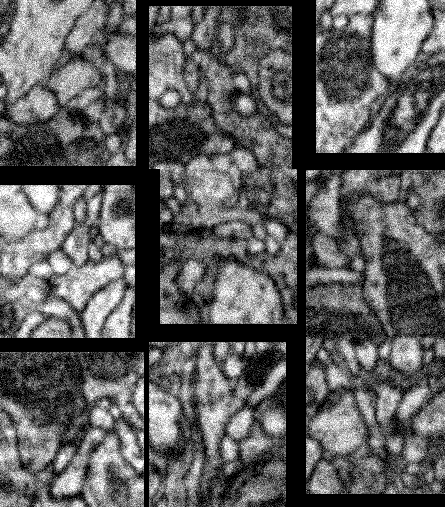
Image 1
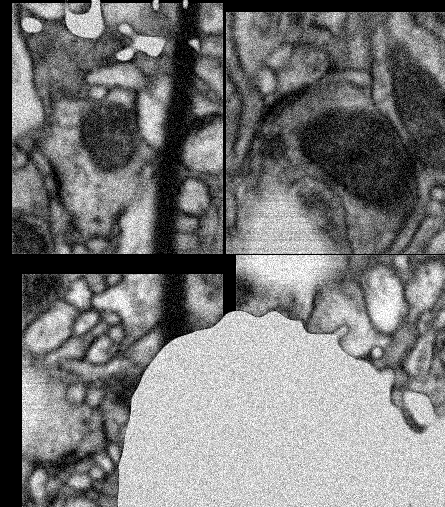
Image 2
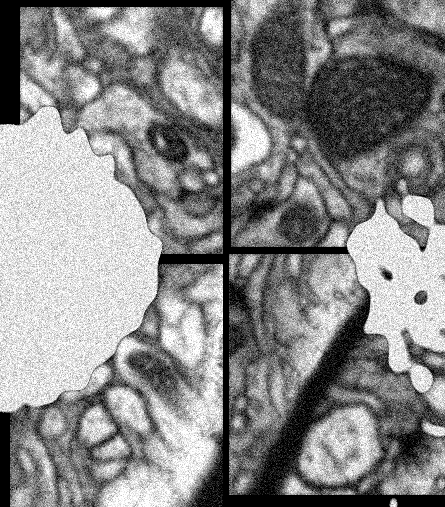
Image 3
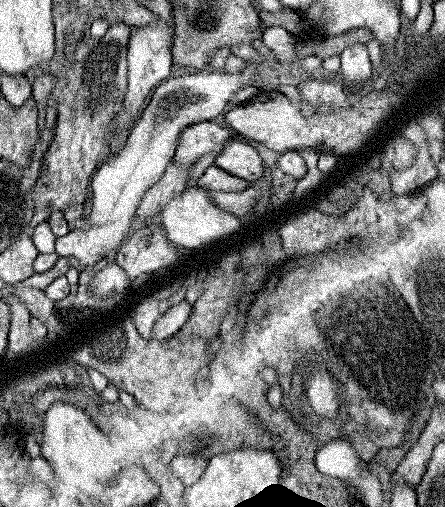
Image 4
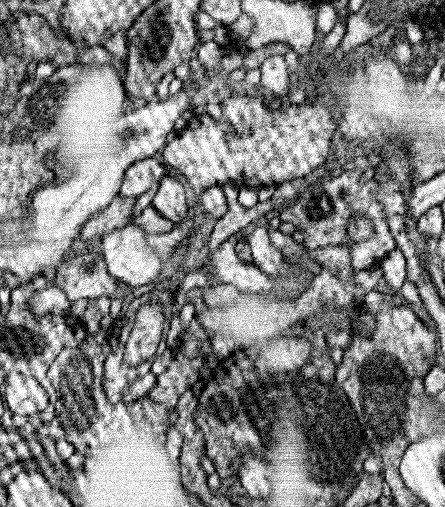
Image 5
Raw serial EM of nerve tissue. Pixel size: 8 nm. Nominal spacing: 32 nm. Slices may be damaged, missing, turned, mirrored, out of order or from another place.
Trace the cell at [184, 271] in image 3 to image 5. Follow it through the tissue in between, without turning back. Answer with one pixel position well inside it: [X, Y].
[119, 46]

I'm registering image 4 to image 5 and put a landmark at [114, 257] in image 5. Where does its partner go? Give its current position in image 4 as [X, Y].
[175, 223]

